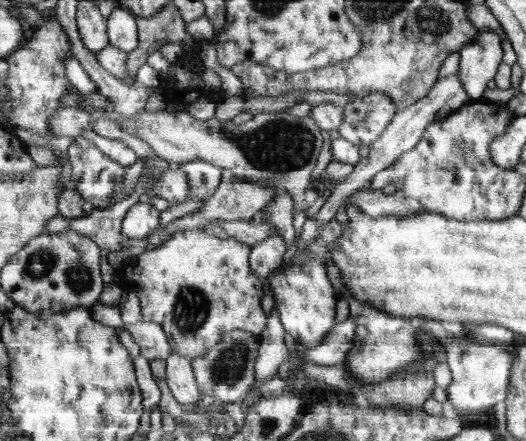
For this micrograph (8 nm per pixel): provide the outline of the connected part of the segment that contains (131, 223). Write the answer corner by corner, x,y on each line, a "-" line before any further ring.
149,204
133,206
123,222
125,236
143,240
143,238
155,234
155,230
159,228
159,216
161,216
161,212

